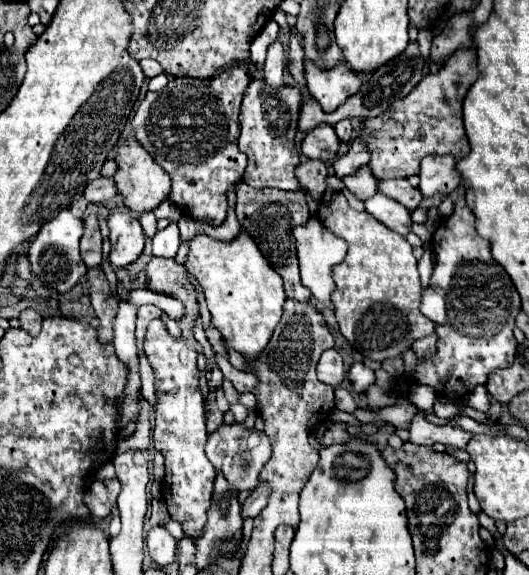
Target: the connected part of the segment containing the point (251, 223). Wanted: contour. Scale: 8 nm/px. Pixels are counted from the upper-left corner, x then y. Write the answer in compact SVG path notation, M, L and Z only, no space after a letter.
M245 182L237 184L237 218L245 232L253 236L259 250L267 258L267 262L275 268L275 272L281 274L285 282L285 294L291 300L307 302L311 298L311 292L301 284L299 278L299 266L297 266L297 250L295 250L295 238L293 228L299 224L305 224L309 220L309 208L305 200L305 192L299 188L295 192L281 192L275 188L251 188Z

